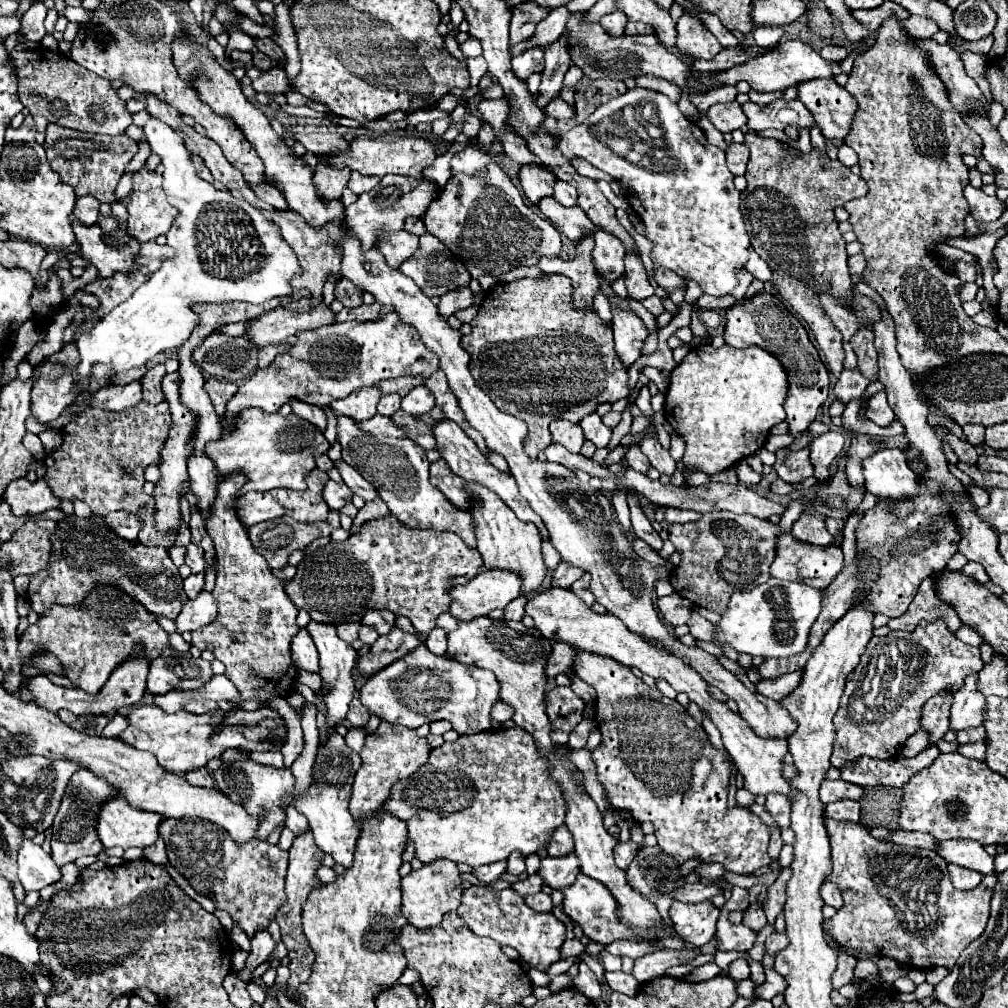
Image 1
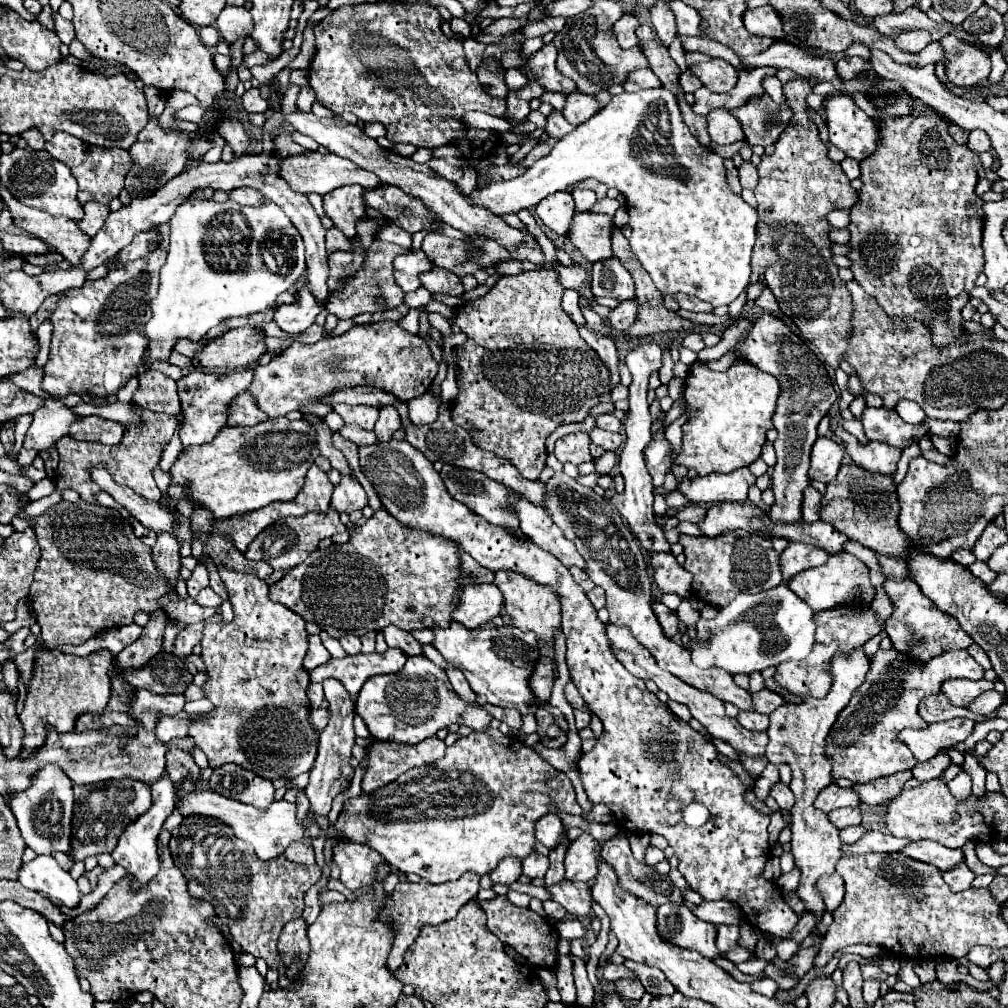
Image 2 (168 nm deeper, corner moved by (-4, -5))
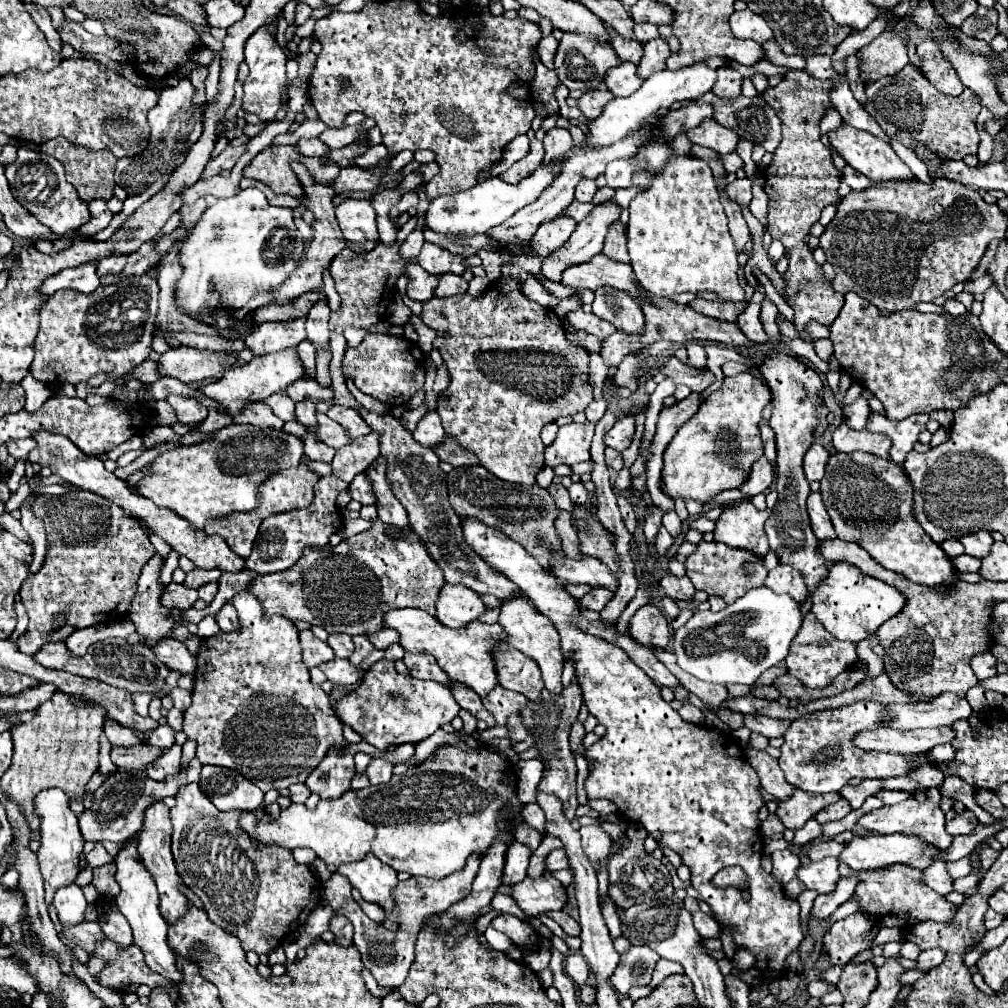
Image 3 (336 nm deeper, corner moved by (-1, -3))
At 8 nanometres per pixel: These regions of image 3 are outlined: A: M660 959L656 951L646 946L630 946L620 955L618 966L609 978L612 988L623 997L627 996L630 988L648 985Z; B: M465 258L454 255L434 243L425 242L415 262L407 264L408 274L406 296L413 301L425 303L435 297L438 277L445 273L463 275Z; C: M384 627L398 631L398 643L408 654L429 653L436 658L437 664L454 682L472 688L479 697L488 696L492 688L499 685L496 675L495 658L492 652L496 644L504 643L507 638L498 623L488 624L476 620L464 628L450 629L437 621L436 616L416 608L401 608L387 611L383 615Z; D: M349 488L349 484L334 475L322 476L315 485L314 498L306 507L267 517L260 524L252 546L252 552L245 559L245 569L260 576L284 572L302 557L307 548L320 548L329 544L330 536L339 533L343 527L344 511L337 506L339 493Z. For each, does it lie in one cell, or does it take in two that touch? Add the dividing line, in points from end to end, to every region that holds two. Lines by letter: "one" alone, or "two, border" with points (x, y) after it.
A: one
B: two, border (416, 260), (426, 270), (437, 278)
C: one
D: one

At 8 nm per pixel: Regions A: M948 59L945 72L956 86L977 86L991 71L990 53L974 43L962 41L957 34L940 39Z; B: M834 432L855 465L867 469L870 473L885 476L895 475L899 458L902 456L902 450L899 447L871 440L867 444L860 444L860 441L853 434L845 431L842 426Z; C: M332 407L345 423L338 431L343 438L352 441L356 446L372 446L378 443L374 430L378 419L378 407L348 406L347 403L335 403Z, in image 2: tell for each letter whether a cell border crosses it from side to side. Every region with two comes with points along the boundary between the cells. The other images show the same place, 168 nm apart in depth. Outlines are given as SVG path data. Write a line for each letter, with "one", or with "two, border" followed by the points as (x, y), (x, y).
A: one
B: one
C: two, border (345, 424), (355, 423), (364, 429), (373, 430)

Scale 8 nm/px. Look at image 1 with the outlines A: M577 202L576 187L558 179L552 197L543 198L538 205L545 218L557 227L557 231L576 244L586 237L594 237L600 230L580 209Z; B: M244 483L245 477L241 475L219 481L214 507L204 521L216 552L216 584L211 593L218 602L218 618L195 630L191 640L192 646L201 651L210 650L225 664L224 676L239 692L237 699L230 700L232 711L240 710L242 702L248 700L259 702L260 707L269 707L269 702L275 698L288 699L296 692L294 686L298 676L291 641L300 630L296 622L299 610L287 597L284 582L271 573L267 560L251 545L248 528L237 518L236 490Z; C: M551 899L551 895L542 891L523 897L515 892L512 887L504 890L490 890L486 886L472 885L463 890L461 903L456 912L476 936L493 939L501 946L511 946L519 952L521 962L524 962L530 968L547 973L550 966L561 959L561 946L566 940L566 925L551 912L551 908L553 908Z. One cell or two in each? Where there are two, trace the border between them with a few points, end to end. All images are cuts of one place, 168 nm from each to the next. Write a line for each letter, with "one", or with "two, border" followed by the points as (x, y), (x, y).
A: two, border (552, 198), (565, 206), (576, 205)
B: one
C: two, border (524, 897), (524, 901), (532, 909), (550, 912)

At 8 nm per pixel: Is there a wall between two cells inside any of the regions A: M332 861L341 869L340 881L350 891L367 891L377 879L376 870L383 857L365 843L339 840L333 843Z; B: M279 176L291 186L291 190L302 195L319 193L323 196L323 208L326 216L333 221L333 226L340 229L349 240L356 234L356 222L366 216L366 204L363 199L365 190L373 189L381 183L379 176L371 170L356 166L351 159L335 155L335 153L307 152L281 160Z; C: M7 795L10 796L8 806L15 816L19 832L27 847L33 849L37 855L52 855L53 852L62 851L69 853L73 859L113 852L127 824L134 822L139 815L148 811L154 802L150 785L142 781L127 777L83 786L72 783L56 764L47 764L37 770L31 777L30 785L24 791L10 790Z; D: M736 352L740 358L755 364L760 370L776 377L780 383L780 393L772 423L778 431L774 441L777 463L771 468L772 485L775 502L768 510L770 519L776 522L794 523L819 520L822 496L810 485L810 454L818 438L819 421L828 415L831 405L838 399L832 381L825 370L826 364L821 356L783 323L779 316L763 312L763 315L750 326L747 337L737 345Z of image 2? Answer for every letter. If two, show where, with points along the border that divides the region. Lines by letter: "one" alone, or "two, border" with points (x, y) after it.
A: one
B: two, border (365, 189), (356, 183), (346, 184), (330, 190), (323, 196)
C: two, border (73, 783), (71, 785), (73, 803), (70, 818), (69, 852)
D: two, border (809, 485), (802, 491), (800, 504), (802, 519)

